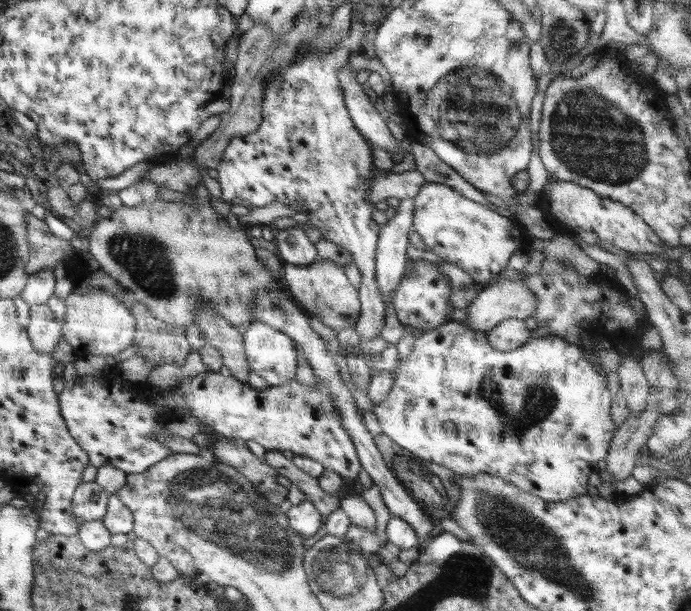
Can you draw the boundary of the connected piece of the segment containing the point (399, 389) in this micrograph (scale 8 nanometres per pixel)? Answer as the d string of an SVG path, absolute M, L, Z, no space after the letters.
M451 320L430 332L416 335L412 353L402 359L402 363L394 372L393 379L394 382L386 400L382 404L374 406L372 412L376 414L382 432L397 445L416 456L419 461L424 459L441 464L456 474L471 477L480 473L496 475L505 481L512 482L513 485L519 486L530 494L535 494L545 502L560 502L568 500L570 497L574 498L586 494L588 476L592 474L592 471L597 470L598 462L608 454L612 437L617 431L610 414L613 398L607 387L607 377L601 375L593 367L579 346L568 344L563 338L552 335L530 338L524 345L515 350L500 352L488 344L487 333L472 330L462 321Z

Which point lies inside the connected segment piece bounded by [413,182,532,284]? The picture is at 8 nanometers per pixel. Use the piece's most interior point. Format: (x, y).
(478, 240)

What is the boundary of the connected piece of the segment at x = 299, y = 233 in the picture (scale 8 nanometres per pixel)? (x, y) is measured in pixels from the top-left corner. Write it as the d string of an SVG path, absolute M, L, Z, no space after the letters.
M300 227L280 229L274 240L285 263L308 265L316 262L317 248Z

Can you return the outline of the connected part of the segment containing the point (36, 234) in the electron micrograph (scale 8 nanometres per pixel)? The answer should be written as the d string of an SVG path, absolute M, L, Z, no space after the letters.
M31 213L26 214L27 239L30 247L28 262L25 271L31 275L42 269L54 270L60 260L68 258L74 250L59 236L49 231L47 224L38 220Z

